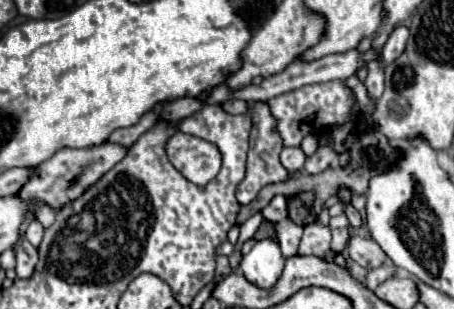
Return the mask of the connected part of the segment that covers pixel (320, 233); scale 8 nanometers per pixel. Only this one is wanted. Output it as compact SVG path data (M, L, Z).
M323 207L319 213L317 223L307 225L301 237L301 245L299 245L299 255L315 255L321 257L329 251L329 243L331 243L331 231L329 231L329 213Z

